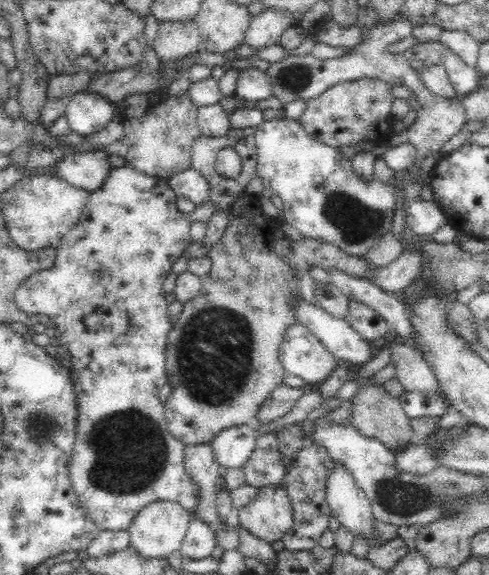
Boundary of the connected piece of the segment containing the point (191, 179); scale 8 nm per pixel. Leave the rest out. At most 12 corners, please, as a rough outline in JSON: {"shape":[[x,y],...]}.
{"shape":[[193,167],[168,178],[179,196],[203,205],[208,182]]}

